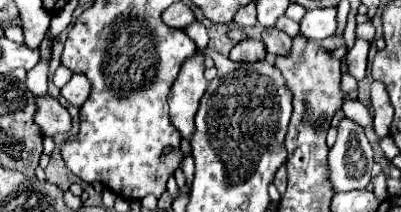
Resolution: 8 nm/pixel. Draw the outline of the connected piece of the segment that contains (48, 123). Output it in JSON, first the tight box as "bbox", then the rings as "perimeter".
{"bbox":[34,95,72,137],"perimeter":[[[50,95],[36,97],[34,121],[42,129],[42,133],[48,137],[52,137],[54,133],[68,133],[72,127],[72,119],[70,119],[70,113],[66,111],[66,107],[62,107],[58,103],[58,99],[54,99]]]}

